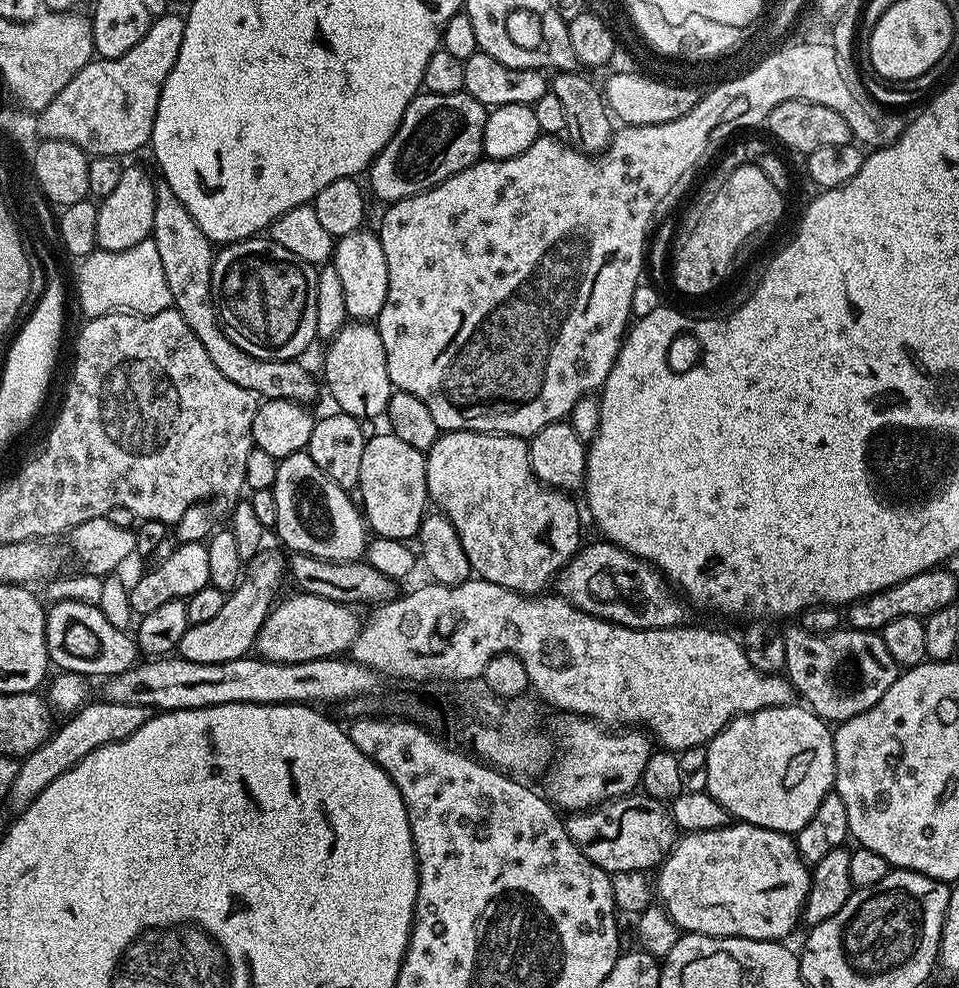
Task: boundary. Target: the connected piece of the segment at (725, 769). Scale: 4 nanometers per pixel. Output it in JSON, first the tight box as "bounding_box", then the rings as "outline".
{"bounding_box":[702,702,836,832],"outline":[[[796,702],[736,716],[706,745],[708,753],[702,769],[706,774],[707,792],[728,811],[733,821],[775,832],[800,832],[814,818],[814,810],[822,806],[822,798],[829,796],[836,782],[832,734],[833,729],[811,708]]]}

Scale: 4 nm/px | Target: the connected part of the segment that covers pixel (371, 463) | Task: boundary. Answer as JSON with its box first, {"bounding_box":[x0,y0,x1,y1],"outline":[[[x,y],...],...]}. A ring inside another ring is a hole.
{"bounding_box":[358,434,430,542],"outline":[[[391,434],[369,435],[362,450],[359,492],[358,500],[362,505],[364,519],[379,539],[408,542],[411,536],[412,539],[419,537],[420,527],[430,508],[425,453]]]}

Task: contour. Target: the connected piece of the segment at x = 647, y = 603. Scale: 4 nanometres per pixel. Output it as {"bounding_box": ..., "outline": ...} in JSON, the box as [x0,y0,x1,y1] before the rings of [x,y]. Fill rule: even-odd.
{"bounding_box":[554,543,685,630],"outline":[[[585,543],[570,563],[560,569],[554,580],[559,595],[586,614],[627,628],[662,630],[679,628],[685,623],[685,601],[657,568],[616,544],[599,543]]]}

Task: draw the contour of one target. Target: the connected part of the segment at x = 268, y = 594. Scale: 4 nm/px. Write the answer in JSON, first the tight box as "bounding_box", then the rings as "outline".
{"bounding_box":[178,550,286,664],"outline":[[[261,550],[247,565],[246,575],[227,593],[226,606],[222,606],[222,611],[212,621],[193,624],[186,630],[186,634],[182,634],[178,655],[183,660],[207,664],[234,662],[249,655],[257,647],[259,631],[281,595],[280,583],[284,576],[286,580],[285,557],[268,551]]]}

